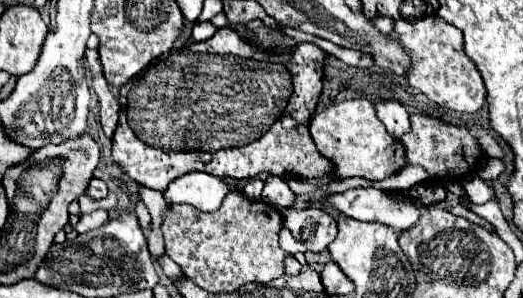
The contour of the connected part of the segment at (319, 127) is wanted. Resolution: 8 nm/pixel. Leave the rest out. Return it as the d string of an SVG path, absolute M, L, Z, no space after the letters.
M345 100L325 108L311 118L309 132L317 144L317 150L335 162L335 174L339 178L363 176L369 180L383 180L405 168L405 148L387 132L369 100Z

